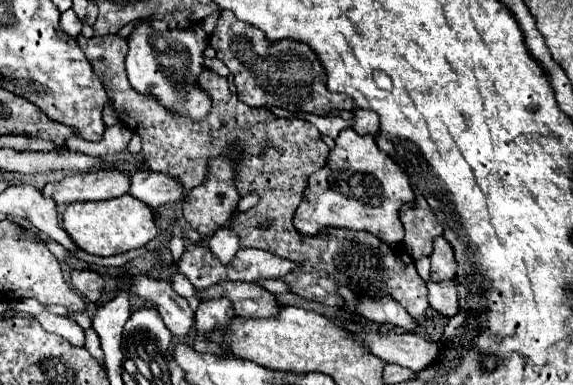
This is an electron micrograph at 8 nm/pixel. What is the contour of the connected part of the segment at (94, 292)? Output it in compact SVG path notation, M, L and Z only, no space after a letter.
M74 269L72 271L72 285L88 301L98 301L100 295L102 295L104 279L98 273L90 271L90 269Z

